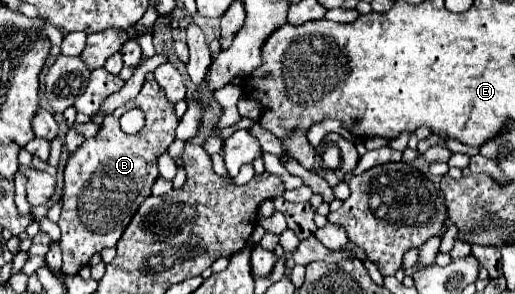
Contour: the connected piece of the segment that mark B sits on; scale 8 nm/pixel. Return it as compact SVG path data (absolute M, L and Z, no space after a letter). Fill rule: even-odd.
M155 80L145 82L133 100L105 116L99 132L87 138L69 156L65 166L63 208L57 222L61 228L63 274L77 274L89 264L93 254L113 248L119 242L139 204L151 196L151 186L157 178L157 158L165 154L175 140L177 124L179 120L175 118L173 104L165 98L159 84ZM133 108L145 114L145 126L137 134L125 134L119 126L119 118Z

